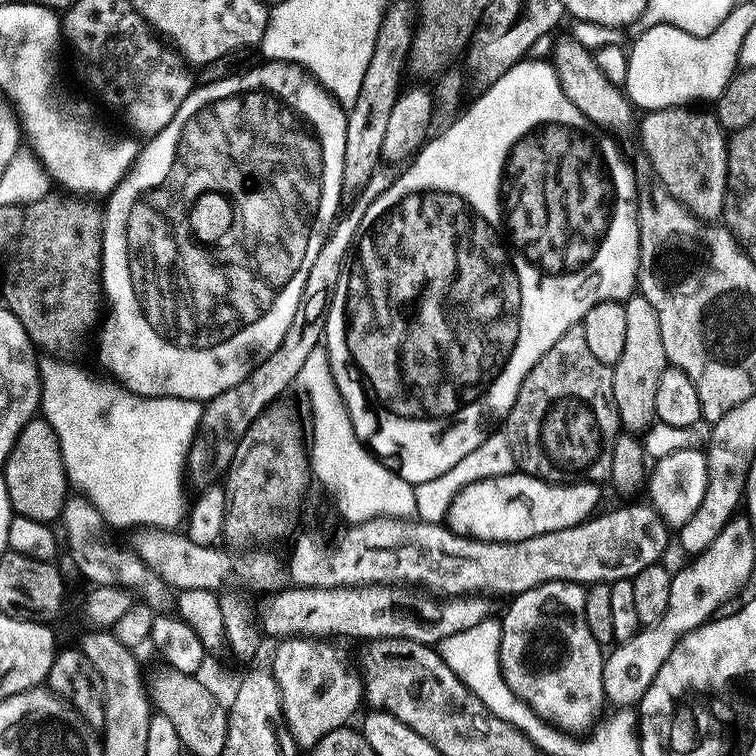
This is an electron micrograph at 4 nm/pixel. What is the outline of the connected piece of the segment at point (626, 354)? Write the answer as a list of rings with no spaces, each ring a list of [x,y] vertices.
[[[633,294],[623,301],[626,310],[626,343],[622,358],[611,365],[614,382],[614,406],[620,415],[621,425],[629,433],[640,434],[656,420],[654,397],[658,394],[658,381],[670,367],[666,346],[662,346],[662,326],[658,326],[658,314],[645,296]]]

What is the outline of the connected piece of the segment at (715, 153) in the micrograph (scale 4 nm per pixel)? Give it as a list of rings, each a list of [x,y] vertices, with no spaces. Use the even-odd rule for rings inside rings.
[[[692,106],[668,108],[645,111],[638,120],[638,132],[640,128],[640,144],[644,147],[644,152],[648,155],[648,164],[652,167],[654,175],[660,179],[661,189],[665,193],[669,190],[678,192],[686,200],[724,200],[724,195],[728,189],[728,140],[726,133],[717,122],[715,115],[711,111],[695,112],[696,108]],[[692,164],[702,164],[708,173],[694,170]]]

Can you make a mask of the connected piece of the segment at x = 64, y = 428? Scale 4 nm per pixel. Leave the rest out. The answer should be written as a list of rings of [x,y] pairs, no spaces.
[[[56,354],[39,357],[39,411],[56,431],[69,481],[80,487],[77,489],[88,497],[89,504],[104,515],[113,529],[179,529],[186,516],[184,476],[186,480],[188,452],[197,443],[204,404],[173,396],[135,396],[112,384],[100,386],[90,380],[78,365],[67,364],[60,358]]]

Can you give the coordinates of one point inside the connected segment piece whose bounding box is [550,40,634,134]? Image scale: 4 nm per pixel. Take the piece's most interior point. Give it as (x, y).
(586, 84)

